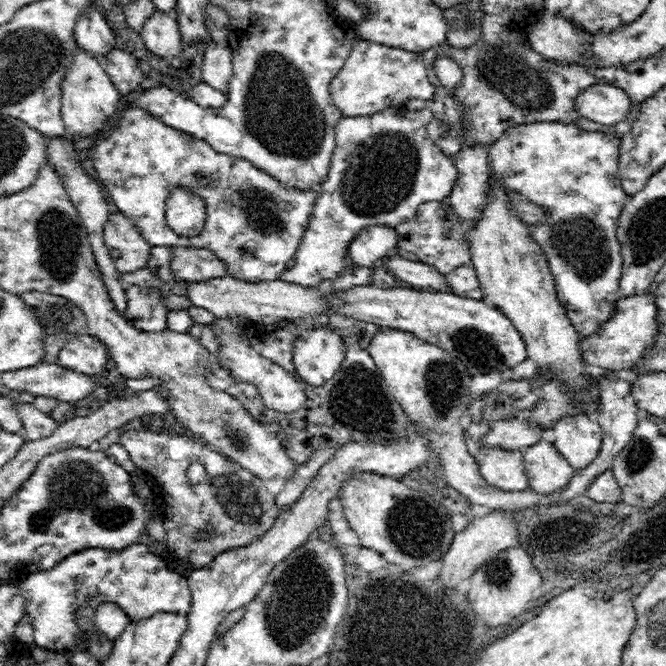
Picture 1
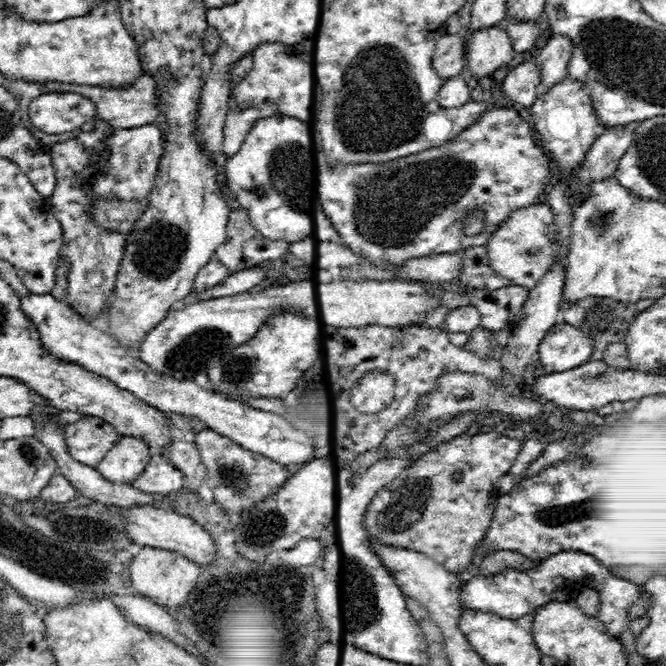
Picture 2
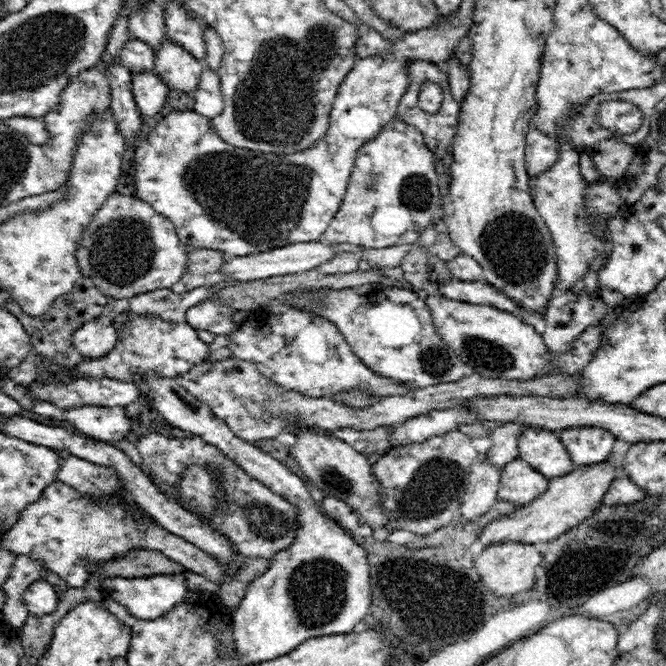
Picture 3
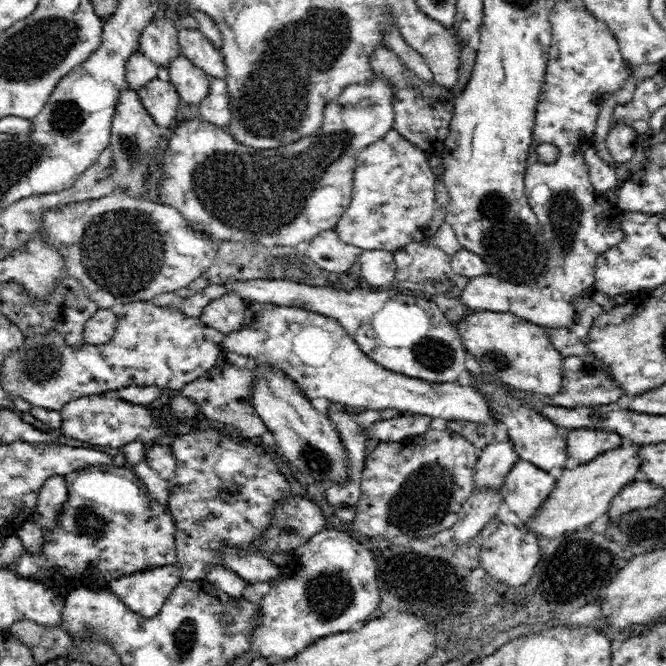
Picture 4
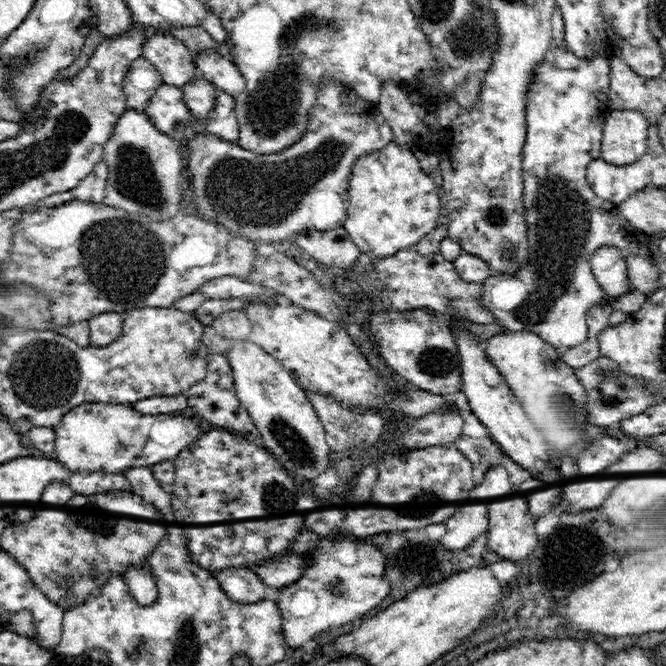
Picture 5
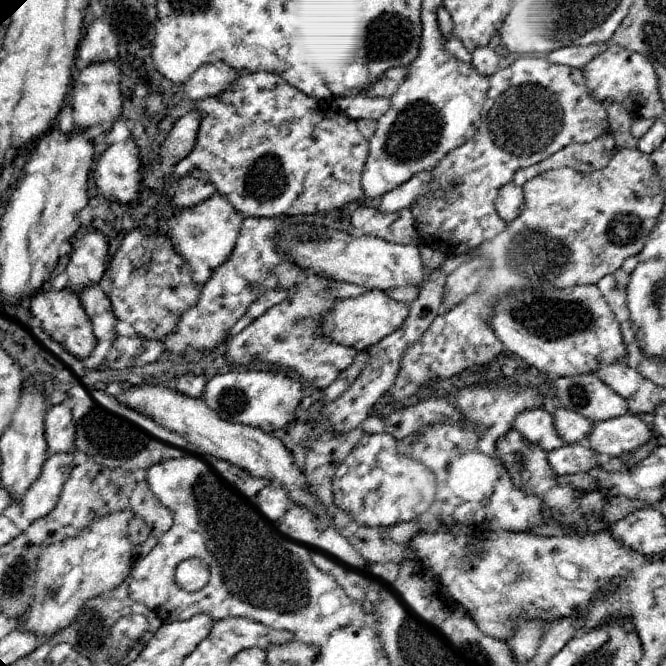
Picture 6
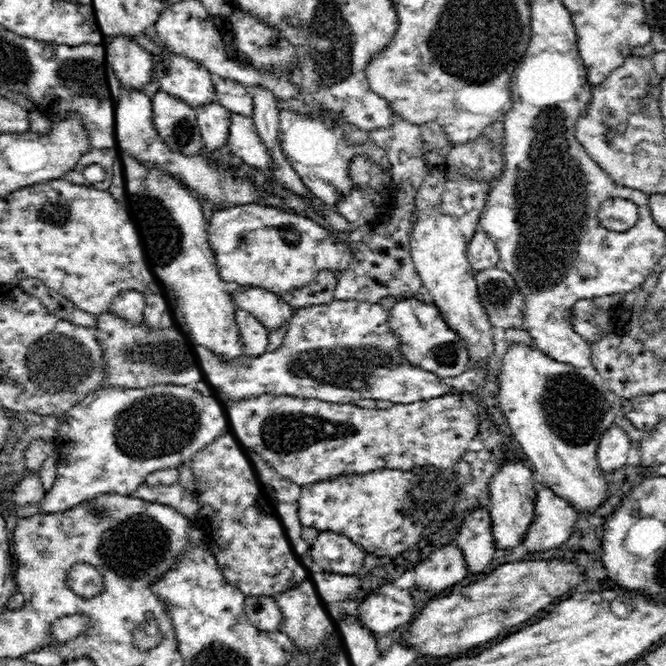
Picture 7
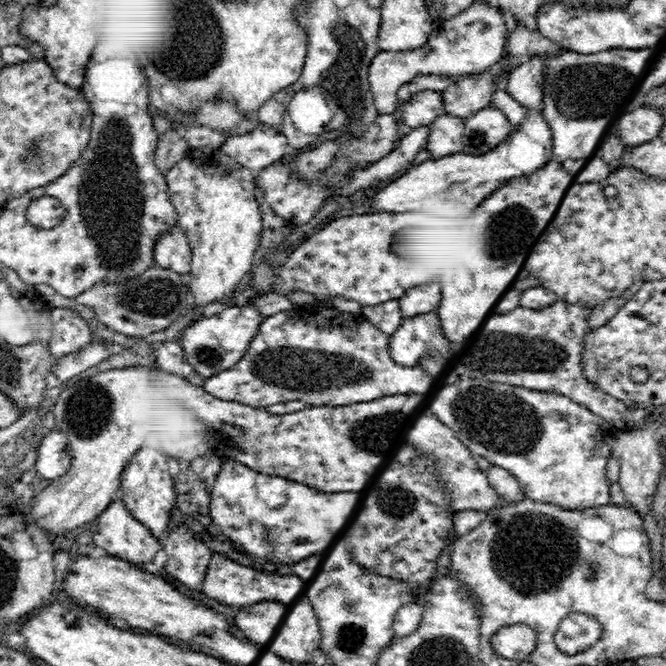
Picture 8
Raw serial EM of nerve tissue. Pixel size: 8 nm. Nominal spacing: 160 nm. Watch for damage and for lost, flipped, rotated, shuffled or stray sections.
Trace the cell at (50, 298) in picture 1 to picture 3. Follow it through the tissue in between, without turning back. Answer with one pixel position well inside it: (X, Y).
(52, 334)

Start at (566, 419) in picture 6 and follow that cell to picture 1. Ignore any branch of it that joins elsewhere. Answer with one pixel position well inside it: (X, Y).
(161, 33)

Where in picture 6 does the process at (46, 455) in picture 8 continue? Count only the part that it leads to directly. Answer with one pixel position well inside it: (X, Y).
(59, 433)

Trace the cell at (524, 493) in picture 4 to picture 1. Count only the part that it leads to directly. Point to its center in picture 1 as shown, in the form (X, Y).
(502, 468)

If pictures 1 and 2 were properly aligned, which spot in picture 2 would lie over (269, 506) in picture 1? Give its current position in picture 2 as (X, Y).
(382, 506)

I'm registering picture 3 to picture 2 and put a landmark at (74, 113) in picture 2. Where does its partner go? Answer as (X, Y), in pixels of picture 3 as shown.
(598, 113)

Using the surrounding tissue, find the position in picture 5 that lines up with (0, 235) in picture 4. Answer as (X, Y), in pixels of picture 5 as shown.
(0, 241)

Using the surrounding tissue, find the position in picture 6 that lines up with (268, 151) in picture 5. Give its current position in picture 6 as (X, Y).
(500, 435)

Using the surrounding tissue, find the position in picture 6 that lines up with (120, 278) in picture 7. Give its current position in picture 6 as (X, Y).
(532, 224)

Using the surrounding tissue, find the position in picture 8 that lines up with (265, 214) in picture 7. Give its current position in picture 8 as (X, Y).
(402, 216)

